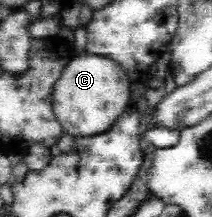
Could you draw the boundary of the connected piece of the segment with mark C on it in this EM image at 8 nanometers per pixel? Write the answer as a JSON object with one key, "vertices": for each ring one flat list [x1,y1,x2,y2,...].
{"vertices":[[86,50,74,53,54,83,52,111,64,134,86,138,105,133,111,123,131,107,132,88,129,76,116,61]]}

